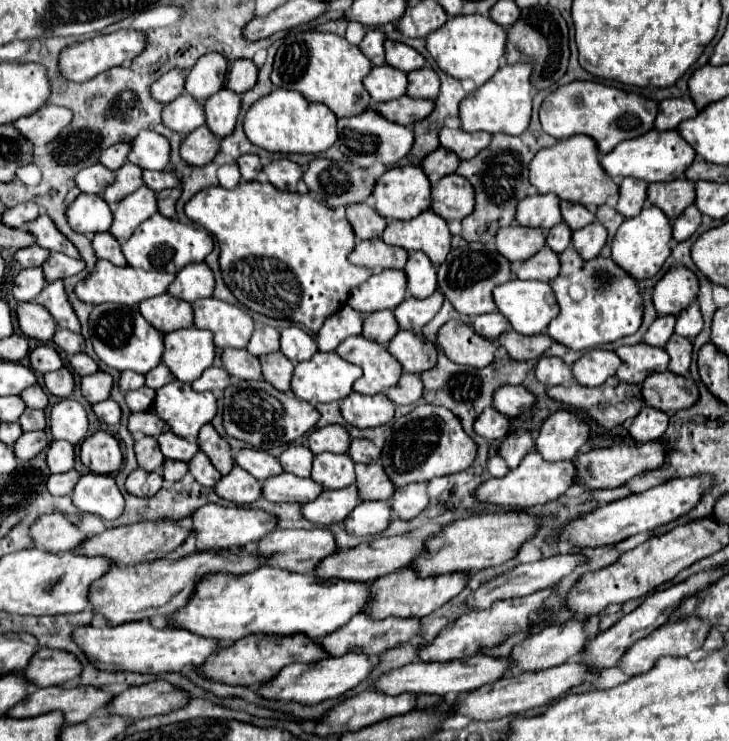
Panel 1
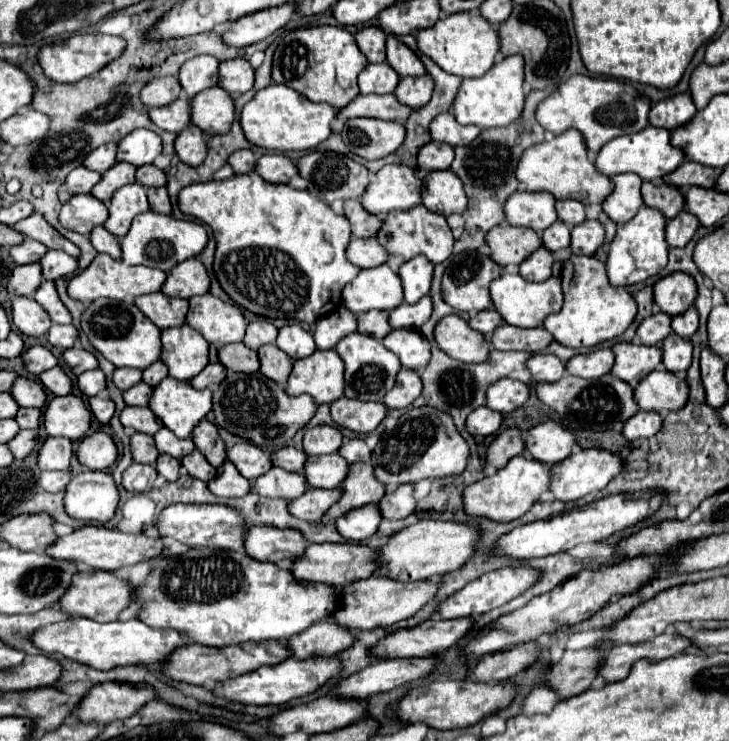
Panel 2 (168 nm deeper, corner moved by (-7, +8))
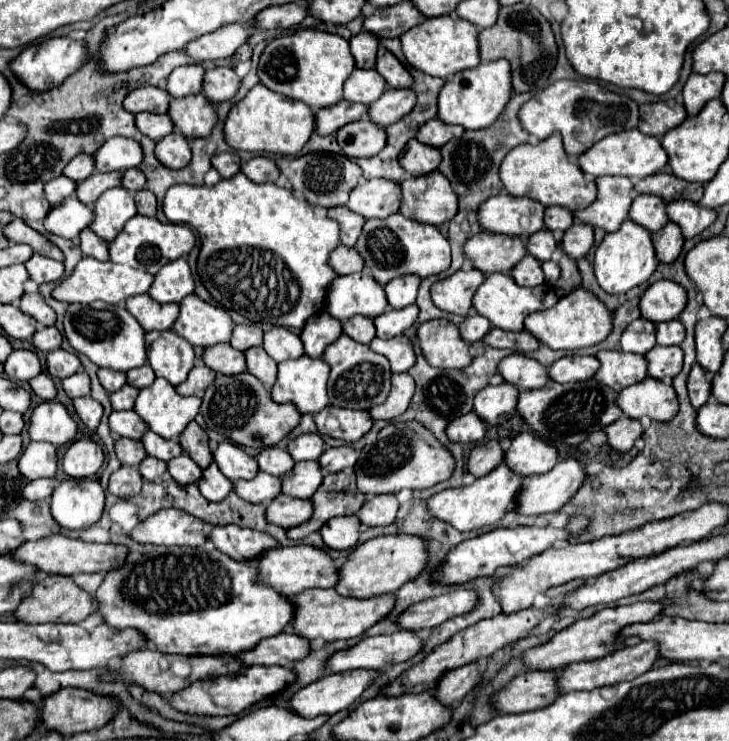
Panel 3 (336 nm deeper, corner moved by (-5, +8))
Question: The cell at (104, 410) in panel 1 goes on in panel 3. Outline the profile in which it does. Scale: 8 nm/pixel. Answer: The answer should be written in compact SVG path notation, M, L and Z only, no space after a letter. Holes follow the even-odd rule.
M78 397L78 399L74 401L74 407L76 407L82 423L84 423L90 431L94 431L94 429L98 427L100 419L102 419L104 407L102 407L96 399L92 399L92 397Z

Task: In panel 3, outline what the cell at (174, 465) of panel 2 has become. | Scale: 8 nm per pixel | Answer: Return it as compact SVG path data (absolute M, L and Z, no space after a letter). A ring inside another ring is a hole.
M146 457L144 463L140 463L140 473L144 479L148 481L156 481L158 477L162 477L168 471L166 461L160 461L156 457Z

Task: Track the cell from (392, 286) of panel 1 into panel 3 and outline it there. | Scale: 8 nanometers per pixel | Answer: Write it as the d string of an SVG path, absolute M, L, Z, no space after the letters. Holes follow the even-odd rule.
M370 273L340 275L328 289L328 313L346 321L354 315L378 317L388 309L384 285L380 285Z

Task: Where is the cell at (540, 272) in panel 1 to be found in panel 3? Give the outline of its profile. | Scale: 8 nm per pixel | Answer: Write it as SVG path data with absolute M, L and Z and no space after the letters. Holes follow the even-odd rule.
M526 255L510 273L518 285L524 287L536 287L544 283L544 271L542 271L542 263L536 261L536 257Z

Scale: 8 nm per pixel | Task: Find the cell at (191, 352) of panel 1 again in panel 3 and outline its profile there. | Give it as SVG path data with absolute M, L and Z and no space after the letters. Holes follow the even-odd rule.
M174 331L146 333L146 347L148 363L152 365L156 377L164 377L172 385L180 385L194 367L194 347Z

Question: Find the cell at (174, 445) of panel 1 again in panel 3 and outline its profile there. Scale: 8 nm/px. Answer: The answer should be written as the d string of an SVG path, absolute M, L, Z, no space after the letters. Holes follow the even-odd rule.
M146 431L142 437L142 443L144 443L148 455L162 459L162 461L170 461L182 453L178 439L164 439L164 437L156 435L154 431Z

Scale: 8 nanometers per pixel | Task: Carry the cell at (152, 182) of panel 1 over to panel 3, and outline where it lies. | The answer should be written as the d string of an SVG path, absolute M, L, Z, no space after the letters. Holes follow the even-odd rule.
M128 169L124 171L124 179L122 179L122 187L126 187L128 191L140 191L146 185L146 177L140 169Z

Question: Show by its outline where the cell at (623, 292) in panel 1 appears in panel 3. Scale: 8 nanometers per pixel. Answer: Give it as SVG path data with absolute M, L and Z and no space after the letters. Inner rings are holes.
M580 285L568 295L564 295L554 307L528 315L524 325L526 331L530 331L540 343L552 349L582 349L582 347L598 345L610 335L612 317L614 313L606 307L606 303L600 301L590 289Z

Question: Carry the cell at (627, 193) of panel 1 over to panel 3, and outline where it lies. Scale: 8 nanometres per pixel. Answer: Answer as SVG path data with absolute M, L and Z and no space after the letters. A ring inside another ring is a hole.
M620 175L600 177L596 185L598 185L596 201L586 209L576 211L574 217L578 217L580 221L592 227L600 227L608 233L616 231L620 229L622 221L628 217L634 185L628 177L620 177Z

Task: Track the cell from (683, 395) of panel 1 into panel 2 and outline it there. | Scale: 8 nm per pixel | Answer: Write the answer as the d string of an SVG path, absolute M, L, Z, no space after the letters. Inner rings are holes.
M654 369L634 389L634 397L642 411L678 411L688 401L688 383L676 373Z

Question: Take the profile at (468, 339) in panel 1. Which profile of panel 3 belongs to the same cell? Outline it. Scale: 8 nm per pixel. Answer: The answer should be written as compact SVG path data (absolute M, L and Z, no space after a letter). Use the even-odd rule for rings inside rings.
M432 319L418 327L418 339L424 357L442 369L464 369L472 363L468 341L460 337L458 327L448 319Z

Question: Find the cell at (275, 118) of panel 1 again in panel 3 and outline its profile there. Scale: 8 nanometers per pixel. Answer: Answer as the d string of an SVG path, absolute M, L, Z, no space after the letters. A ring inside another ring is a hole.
M262 83L256 85L242 101L238 101L238 105L230 109L224 125L226 141L234 149L252 153L276 153L276 155L300 153L300 149L308 143L314 131L316 131L316 117L308 105L272 93Z

